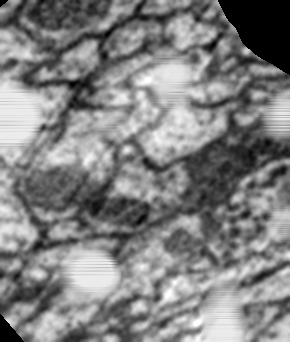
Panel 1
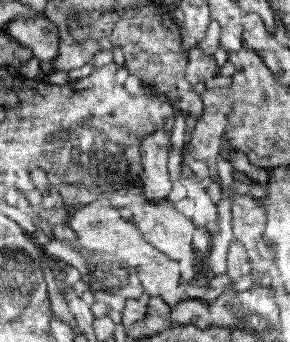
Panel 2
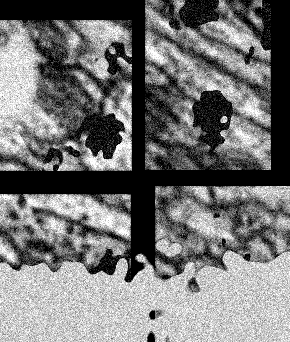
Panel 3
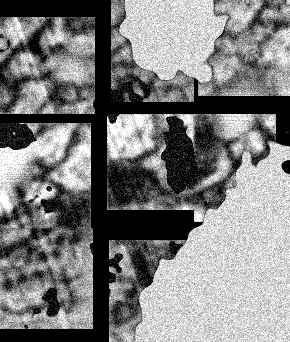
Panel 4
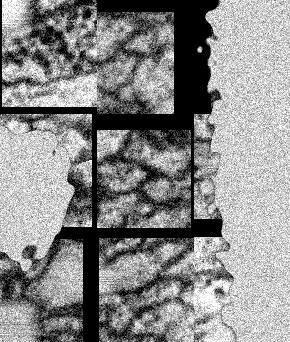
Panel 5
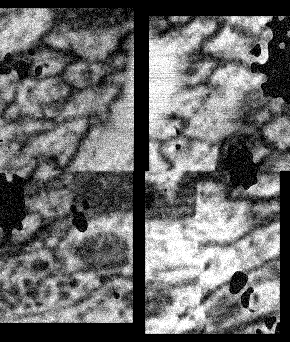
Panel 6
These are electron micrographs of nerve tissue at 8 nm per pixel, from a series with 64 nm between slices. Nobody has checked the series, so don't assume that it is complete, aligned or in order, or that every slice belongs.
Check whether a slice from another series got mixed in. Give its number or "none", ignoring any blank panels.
2

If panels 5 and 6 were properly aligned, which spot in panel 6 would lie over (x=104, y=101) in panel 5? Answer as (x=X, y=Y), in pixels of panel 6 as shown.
(x=246, y=82)

